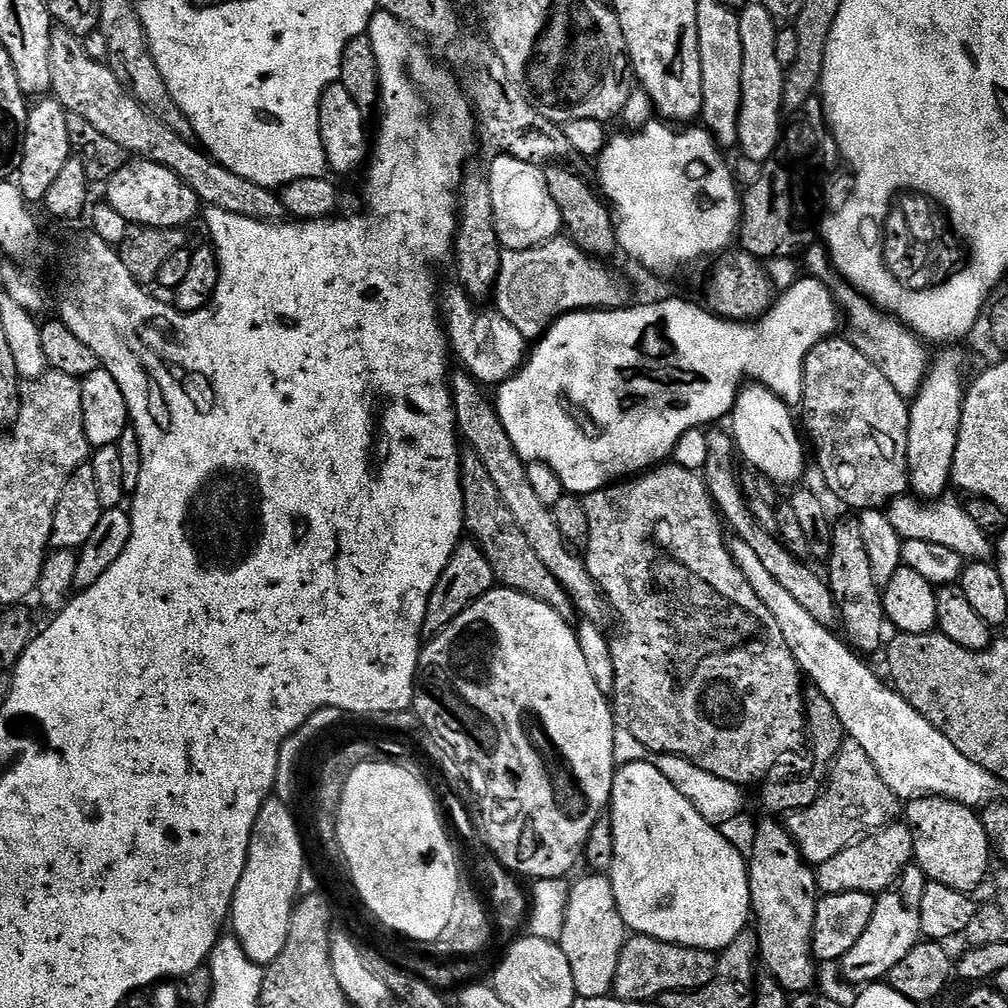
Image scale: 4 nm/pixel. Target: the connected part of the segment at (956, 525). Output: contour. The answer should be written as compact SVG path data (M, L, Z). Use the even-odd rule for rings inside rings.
M905 494L894 498L886 506L886 515L890 526L894 526L894 530L900 535L901 541L917 540L918 542L935 542L938 546L947 546L950 550L957 551L965 558L971 558L973 561L986 560L991 561L994 556L994 540L989 533L982 530L982 526L978 526L978 522L974 522L974 518L970 518L967 507L963 503L955 504L949 498L937 498L925 502L923 499L917 498L912 494Z

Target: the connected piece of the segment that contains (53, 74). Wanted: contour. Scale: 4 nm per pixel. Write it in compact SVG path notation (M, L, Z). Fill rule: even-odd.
M56 26L52 29L50 78L51 95L68 113L82 114L82 118L86 118L86 122L90 122L94 130L99 130L106 134L106 138L118 142L118 146L122 146L122 150L126 150L133 157L166 166L166 170L178 174L178 178L182 178L182 182L186 182L186 186L194 190L201 205L218 212L242 214L242 218L273 222L285 219L284 201L273 189L258 186L258 182L250 182L242 178L242 174L234 174L234 170L226 170L226 166L213 160L195 143L174 134L170 126L154 118L154 114L147 112L124 89L122 82L114 78L107 63L99 64L90 58L83 49L83 39L75 36L68 28Z

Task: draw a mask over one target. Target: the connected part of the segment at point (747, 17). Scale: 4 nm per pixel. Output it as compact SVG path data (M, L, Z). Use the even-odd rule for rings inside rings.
M749 2L745 8L739 9L740 25L742 26L742 104L740 106L740 113L738 114L738 138L740 139L738 148L739 151L744 151L744 156L753 165L763 165L765 160L770 160L774 154L774 150L780 145L780 138L782 135L782 113L784 112L784 74L786 71L785 65L778 62L778 54L774 54L774 42L776 41L776 34L778 31L777 21L766 10L763 2Z

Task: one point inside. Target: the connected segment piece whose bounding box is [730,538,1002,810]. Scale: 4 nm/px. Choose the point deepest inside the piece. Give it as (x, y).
(915, 759)

